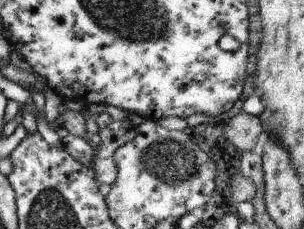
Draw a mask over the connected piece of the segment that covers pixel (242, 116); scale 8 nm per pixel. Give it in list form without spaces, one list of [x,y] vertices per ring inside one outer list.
[[[240,111],[230,118],[220,131],[223,138],[229,140],[238,151],[250,151],[255,146],[259,134],[263,132],[263,126],[259,116]]]

